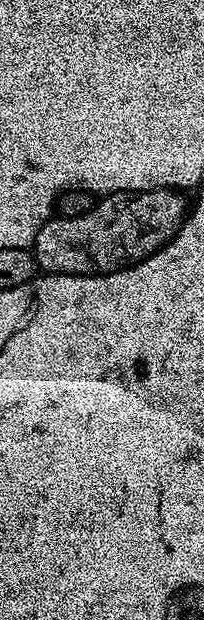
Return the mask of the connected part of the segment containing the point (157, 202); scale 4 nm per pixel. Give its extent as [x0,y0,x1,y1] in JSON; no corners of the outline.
[34,187,186,275]

